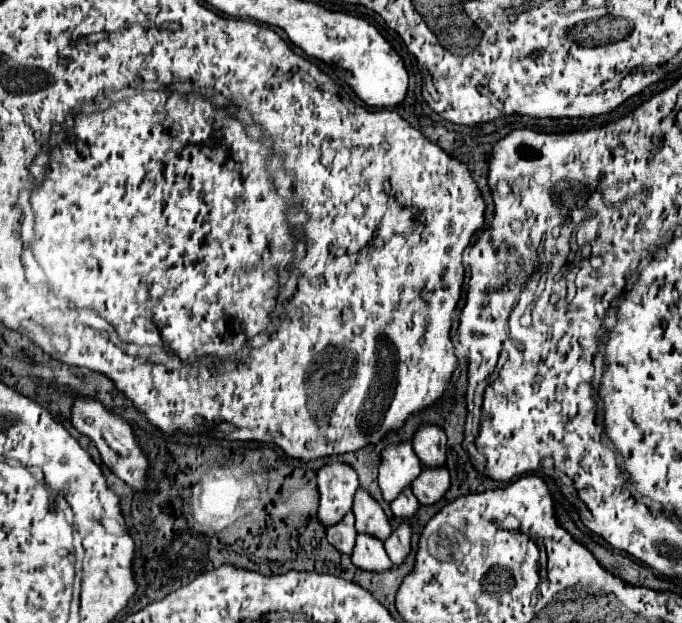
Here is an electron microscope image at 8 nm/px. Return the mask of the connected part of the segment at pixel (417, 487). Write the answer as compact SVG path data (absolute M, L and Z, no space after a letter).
M424 466L422 474L412 482L412 492L420 504L438 502L448 488L450 488L450 476L446 466L438 466L438 468Z

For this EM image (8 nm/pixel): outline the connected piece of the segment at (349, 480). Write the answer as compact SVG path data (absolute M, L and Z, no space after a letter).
M346 462L326 464L318 470L318 490L322 496L318 518L324 526L342 520L342 516L352 510L352 496L356 488L358 474Z

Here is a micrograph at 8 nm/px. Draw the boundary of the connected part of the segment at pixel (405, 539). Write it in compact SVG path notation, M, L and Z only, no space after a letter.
M402 520L392 530L392 534L384 540L384 550L386 550L386 554L390 556L390 560L394 564L404 562L404 558L406 558L406 554L410 550L410 524L406 520Z

